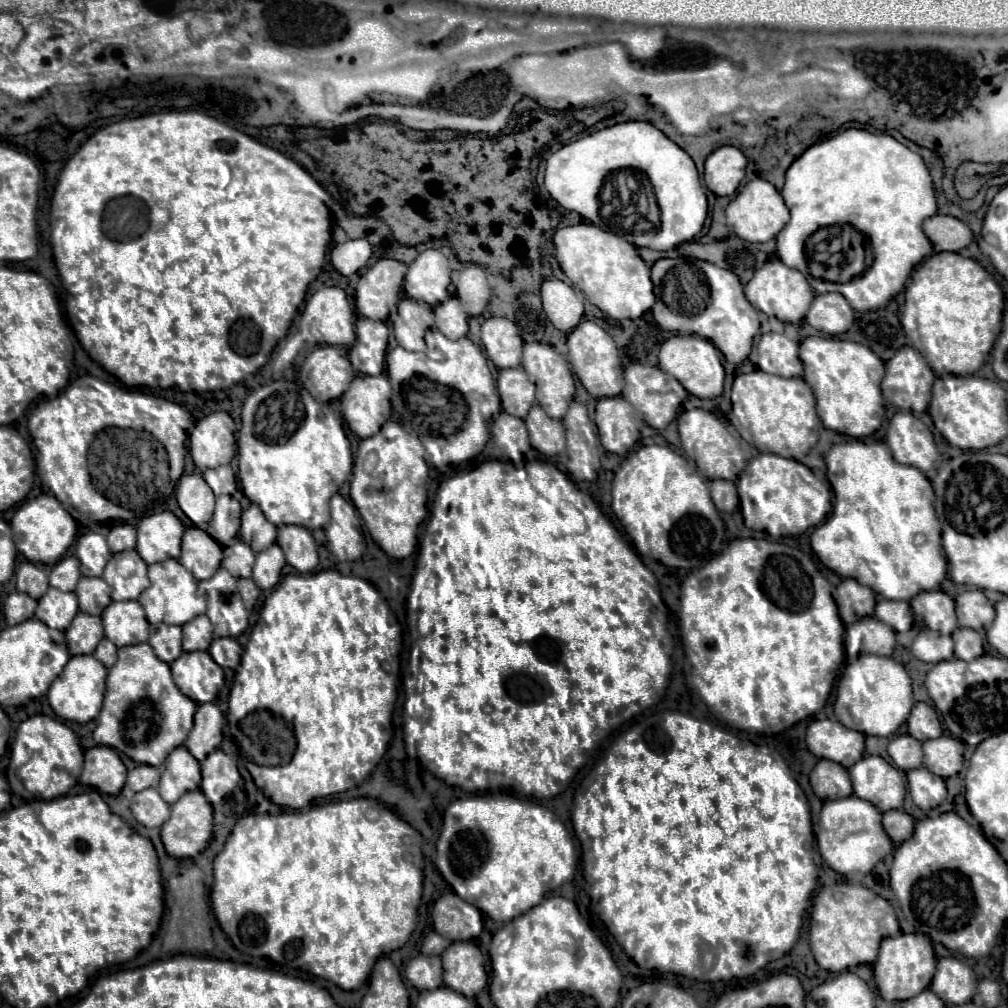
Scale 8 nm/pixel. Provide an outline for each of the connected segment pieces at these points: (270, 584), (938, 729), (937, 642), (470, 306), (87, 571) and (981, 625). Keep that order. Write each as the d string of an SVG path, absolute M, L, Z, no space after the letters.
M272 544L270 548L266 548L266 552L256 554L252 580L258 584L258 588L272 590L280 580L284 564L286 560L284 560L282 548L278 548L278 544Z
M916 702L908 718L908 732L920 742L938 738L942 734L942 726L940 726L936 710L928 706L926 702Z
M924 628L912 644L912 654L922 662L942 662L954 658L954 644L950 636L930 632Z
M468 264L458 278L456 294L464 302L464 310L468 316L478 316L486 308L490 300L490 286L486 282L486 274L482 266Z
M88 532L78 538L76 558L80 560L80 568L84 576L102 576L104 566L108 564L110 556L112 552L102 534Z
M966 590L956 596L956 614L960 626L974 628L976 632L984 634L994 620L994 604L982 590Z

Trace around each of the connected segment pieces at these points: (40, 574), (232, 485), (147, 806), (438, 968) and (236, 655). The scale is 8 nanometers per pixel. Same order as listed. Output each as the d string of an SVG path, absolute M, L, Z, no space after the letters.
M22 562L16 568L16 590L34 596L34 600L42 598L48 590L48 576L42 568L34 566L32 562Z
M230 460L230 464L222 464L222 466L216 466L216 468L200 470L204 480L214 492L214 510L216 510L216 497L220 495L232 495L234 490L237 490L236 476L234 470L232 470L231 461L232 460Z
M146 788L134 794L130 810L134 818L148 828L158 828L170 818L170 806L162 800L156 788Z
M416 956L406 966L408 982L418 988L440 988L442 986L442 962L440 956Z
M231 637L214 638L210 646L210 656L214 662L222 668L238 668L240 666L240 656L242 656L242 646Z

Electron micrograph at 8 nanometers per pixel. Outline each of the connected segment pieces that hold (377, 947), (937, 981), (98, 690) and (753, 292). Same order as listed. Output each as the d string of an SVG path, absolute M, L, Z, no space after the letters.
M360 797L312 804L310 808L302 809L300 812L282 812L278 816L247 814L236 822L230 838L224 844L224 850L214 858L214 886L212 886L212 896L210 896L212 908L214 908L220 928L232 940L236 950L246 952L250 956L270 958L288 968L306 970L314 976L334 982L342 990L356 990L369 980L376 960L380 956L386 956L386 954L402 948L416 928L418 904L422 898L423 888L421 846L422 836L418 830L414 830L410 824L406 824L382 802L370 800L370 798Z
M954 956L940 958L930 990L940 996L948 1006L966 1004L972 1000L976 988L976 974L970 966Z
M72 656L64 666L62 674L58 676L58 680L54 680L54 684L50 686L48 702L56 716L60 716L62 720L84 724L98 716L104 692L106 692L106 666L94 656Z
M770 258L760 270L756 270L752 280L746 284L744 292L754 308L762 310L768 316L776 316L782 322L792 322L792 324L798 324L800 320L804 320L814 300L814 290L808 284L808 280L798 270L786 268L786 264L782 264L778 258Z

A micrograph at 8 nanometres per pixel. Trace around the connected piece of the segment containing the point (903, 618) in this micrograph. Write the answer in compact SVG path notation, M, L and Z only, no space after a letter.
M880 600L876 604L878 620L892 626L896 632L908 632L914 622L914 612L908 602L896 602L896 600Z

